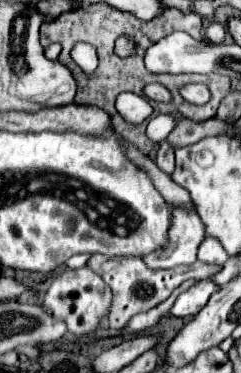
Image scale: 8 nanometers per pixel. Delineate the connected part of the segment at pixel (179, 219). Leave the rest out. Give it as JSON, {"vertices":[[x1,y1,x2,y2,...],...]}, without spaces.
{"vertices":[[171,206,173,208,173,224,171,224,171,236,169,236,169,248,165,248,165,252,155,252,153,256,145,256,145,264,151,268,175,268,181,264,193,264,197,258,197,248,205,238,203,232,203,224,201,218,187,208,179,208,179,206]]}

